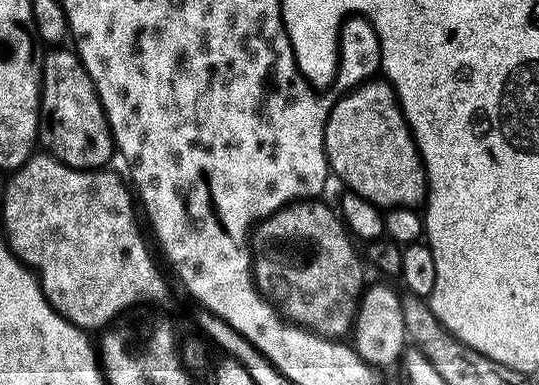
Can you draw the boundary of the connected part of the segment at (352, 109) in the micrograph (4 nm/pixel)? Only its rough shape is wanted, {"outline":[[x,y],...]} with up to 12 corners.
{"outline":[[394,88],[330,105],[330,171],[380,210],[418,209],[427,172]]}

